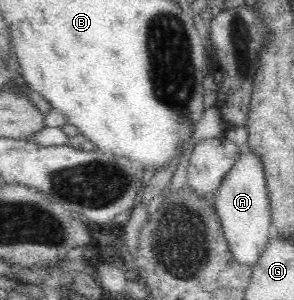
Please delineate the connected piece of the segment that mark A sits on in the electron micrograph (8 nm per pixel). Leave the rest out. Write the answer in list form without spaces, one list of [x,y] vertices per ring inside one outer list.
[[[247,145],[242,146],[234,165],[224,177],[215,191],[215,210],[221,220],[223,234],[234,260],[253,267],[265,250],[269,240],[268,228],[271,224],[270,202],[262,158],[250,152]]]

